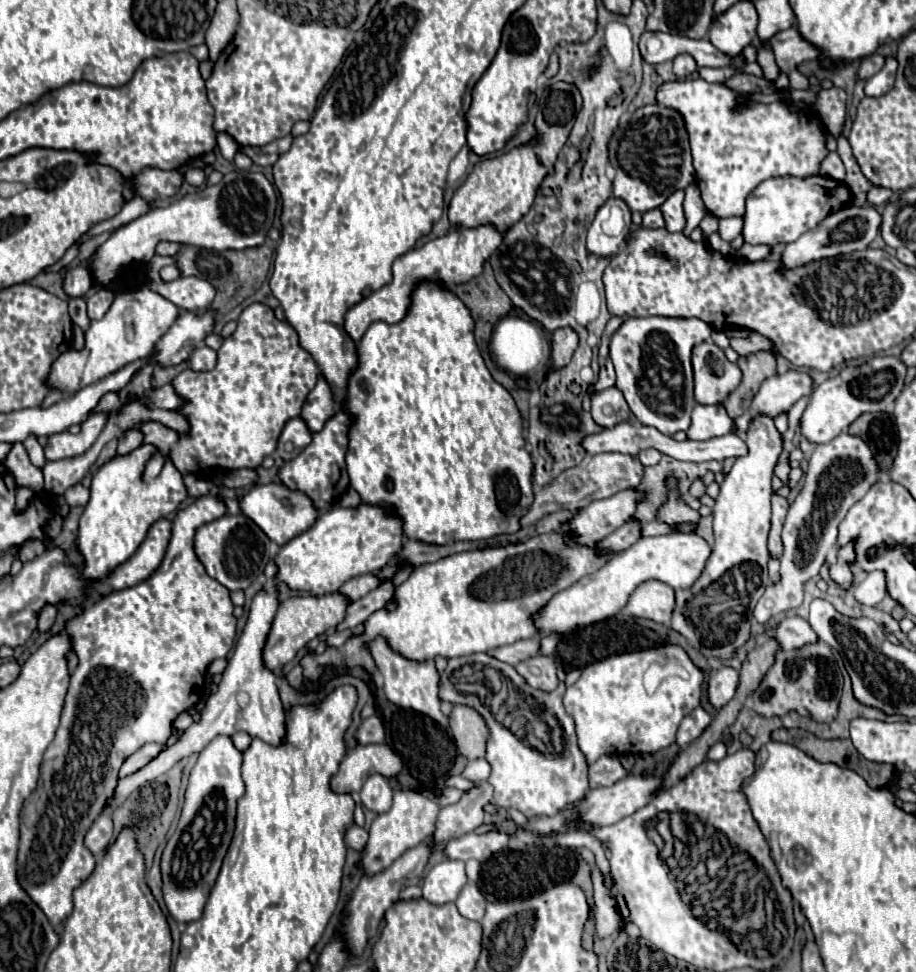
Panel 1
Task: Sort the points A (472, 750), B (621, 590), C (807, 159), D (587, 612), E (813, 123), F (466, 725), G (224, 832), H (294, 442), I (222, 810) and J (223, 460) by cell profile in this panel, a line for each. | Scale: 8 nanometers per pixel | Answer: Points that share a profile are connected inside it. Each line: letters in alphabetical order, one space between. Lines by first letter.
A F
B D
C E
G I
H
J

